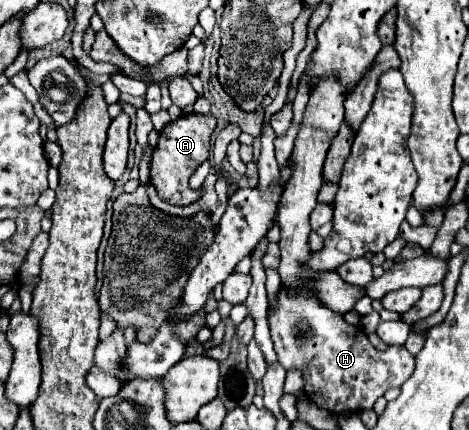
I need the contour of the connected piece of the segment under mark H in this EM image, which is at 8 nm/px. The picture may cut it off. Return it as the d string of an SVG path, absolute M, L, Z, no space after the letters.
M309 286L299 288L281 288L275 296L275 308L267 312L271 338L275 344L277 360L285 370L299 370L305 380L305 394L307 398L323 410L333 414L347 414L373 408L375 400L383 396L389 388L401 386L415 368L413 356L405 350L404 346L392 346L392 349L379 351L367 340L367 334L359 326L351 326L343 320L341 314L327 308Z

